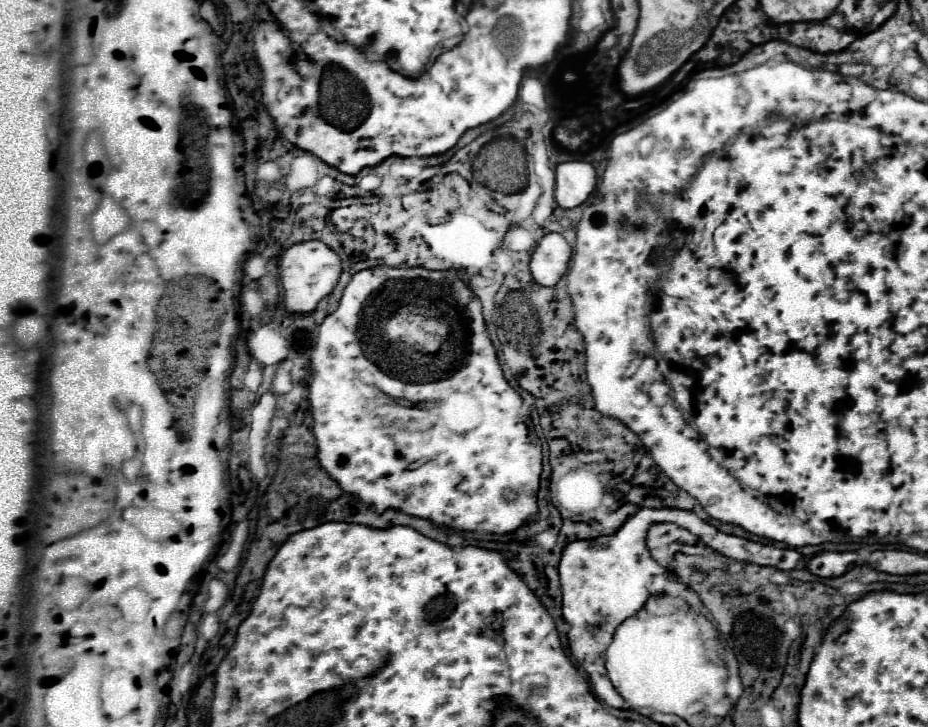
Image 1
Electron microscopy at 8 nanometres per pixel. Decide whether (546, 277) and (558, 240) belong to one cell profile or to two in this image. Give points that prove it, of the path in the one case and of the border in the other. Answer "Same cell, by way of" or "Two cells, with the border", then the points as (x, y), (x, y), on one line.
Same cell, by way of (555, 259)

